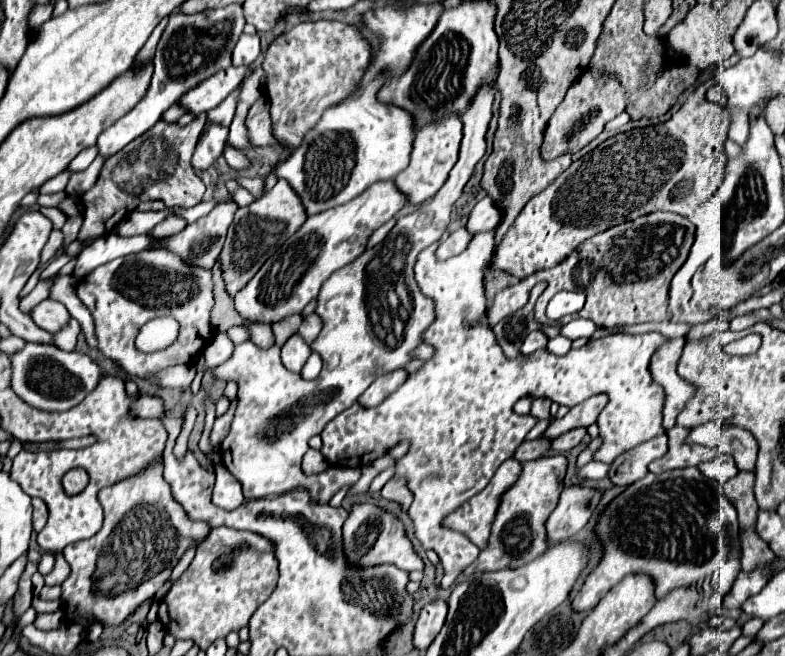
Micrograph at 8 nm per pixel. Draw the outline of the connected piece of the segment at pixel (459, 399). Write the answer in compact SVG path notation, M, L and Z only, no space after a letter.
M494 230L492 232L482 232L474 236L468 244L468 248L446 260L438 262L434 256L434 250L438 248L438 242L428 246L420 256L414 266L416 272L416 282L420 290L436 300L436 318L434 322L424 332L422 338L424 343L432 344L436 348L436 356L430 358L418 372L410 374L408 380L394 392L390 394L380 406L374 408L364 408L358 402L350 406L348 410L340 412L332 422L326 424L322 430L322 454L332 466L350 466L350 468L362 468L368 466L370 462L386 456L398 442L408 440L410 450L396 460L396 472L394 478L404 478L408 484L408 490L414 494L414 502L408 510L410 520L414 522L414 532L416 538L422 542L422 546L428 550L434 550L440 556L440 562L444 566L444 578L440 582L442 588L450 588L458 574L464 572L466 566L470 566L478 554L480 548L476 548L466 536L462 536L456 530L450 530L444 526L444 518L458 510L468 498L478 494L498 466L514 454L514 450L522 444L524 436L528 430L538 422L532 414L516 414L512 406L516 400L520 400L526 394L532 394L534 398L538 396L548 396L552 402L558 402L562 406L576 406L584 402L586 398L606 392L610 396L610 402L598 416L598 426L600 426L600 436L602 436L602 448L594 455L594 460L610 464L618 454L664 434L662 426L662 410L666 402L666 392L664 388L652 380L650 372L650 360L654 352L668 342L668 338L660 332L646 332L646 334L614 334L606 336L600 340L590 340L582 348L572 349L566 356L556 356L548 350L538 350L530 356L520 356L514 360L508 360L502 354L502 348L496 342L496 336L492 328L480 320L486 318L486 296L484 296L484 282L482 282L482 270L492 256L494 248Z

